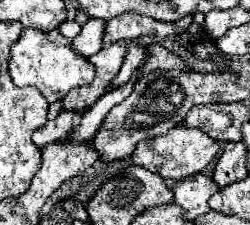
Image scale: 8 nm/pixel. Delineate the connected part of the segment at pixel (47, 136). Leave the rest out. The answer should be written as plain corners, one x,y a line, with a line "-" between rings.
62,111
56,119
48,121
44,127
36,129
34,135
32,135
32,141
38,145
38,147
44,147
48,143
54,143
62,137
66,137
72,127
74,127
74,121
76,121
76,115
72,111

